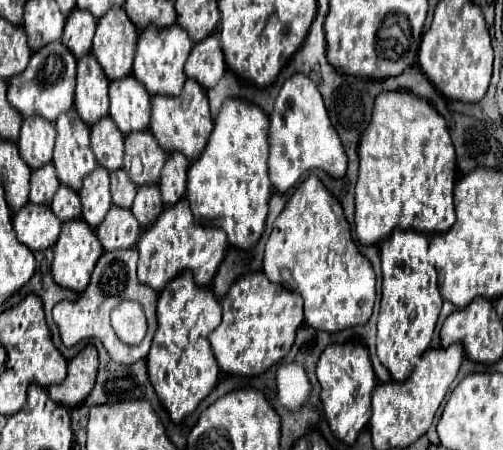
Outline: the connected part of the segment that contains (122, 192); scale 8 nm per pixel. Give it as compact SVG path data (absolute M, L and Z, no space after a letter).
M124 169L112 171L110 173L110 181L112 181L112 199L118 207L130 209L134 195L136 195L136 185L130 181L130 177L126 175Z

